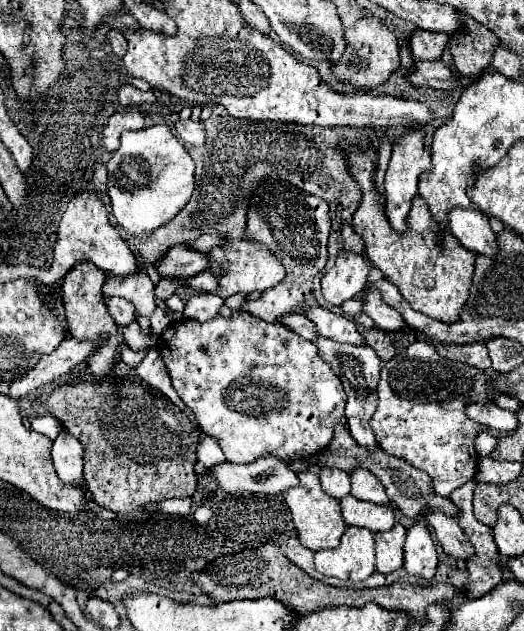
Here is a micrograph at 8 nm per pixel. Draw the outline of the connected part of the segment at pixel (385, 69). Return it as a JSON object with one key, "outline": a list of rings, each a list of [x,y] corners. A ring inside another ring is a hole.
{"outline":[[[361,17],[351,29],[345,33],[347,49],[343,57],[333,65],[333,73],[337,79],[353,85],[355,89],[371,89],[387,81],[387,77],[399,69],[399,45],[397,37],[381,23],[377,17]]]}

